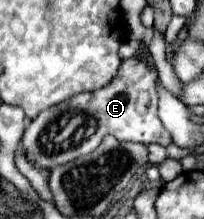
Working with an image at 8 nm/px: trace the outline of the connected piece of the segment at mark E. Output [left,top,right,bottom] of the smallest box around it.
[20,60,172,170]

